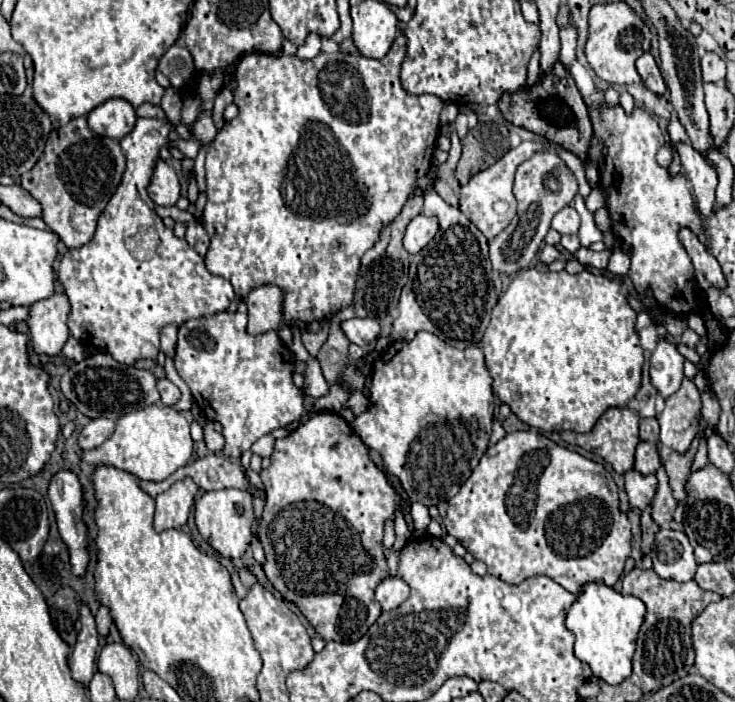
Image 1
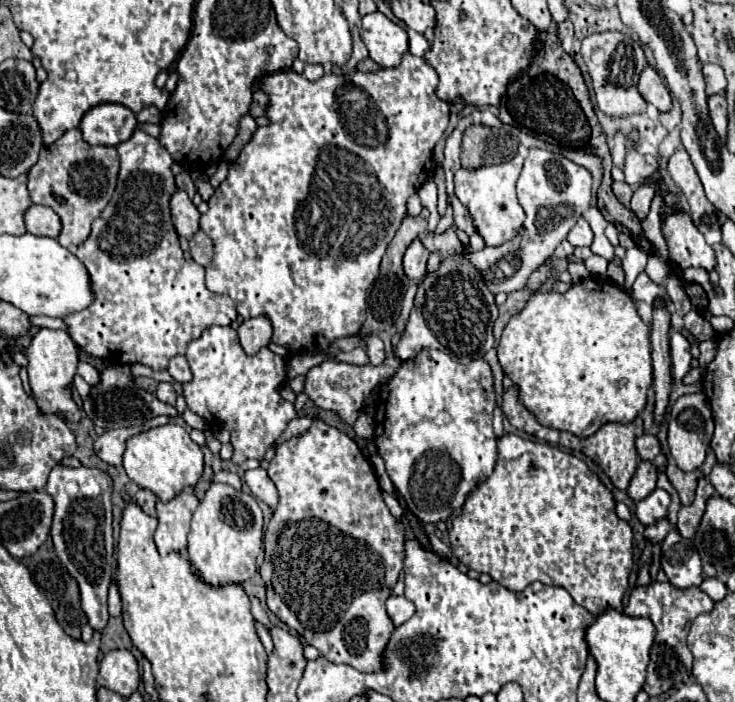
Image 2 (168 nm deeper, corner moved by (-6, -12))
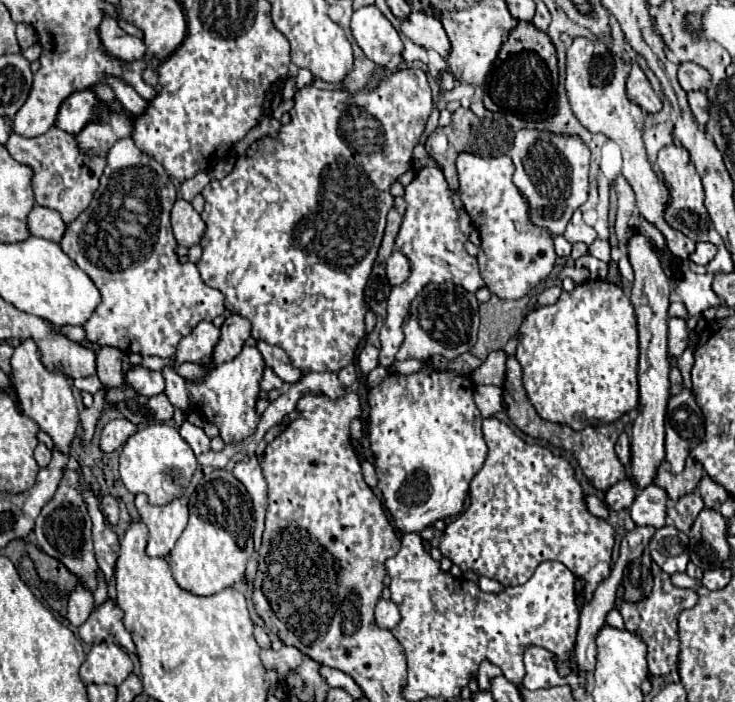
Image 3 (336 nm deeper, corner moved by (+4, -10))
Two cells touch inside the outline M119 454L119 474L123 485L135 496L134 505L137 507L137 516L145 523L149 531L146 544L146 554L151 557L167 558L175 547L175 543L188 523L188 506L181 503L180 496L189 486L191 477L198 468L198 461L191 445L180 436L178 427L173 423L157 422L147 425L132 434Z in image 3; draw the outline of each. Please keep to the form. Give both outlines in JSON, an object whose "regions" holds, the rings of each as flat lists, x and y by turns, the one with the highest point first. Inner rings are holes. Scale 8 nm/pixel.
{"regions":[[[173,423,147,425,132,434,122,447,118,459,121,481,134,495,145,494,151,505,169,504,174,498,180,498,199,466,191,445]],[[136,494,137,516,149,531,146,554,167,558,188,523,188,506,174,498,169,504,151,505,145,494]]]}

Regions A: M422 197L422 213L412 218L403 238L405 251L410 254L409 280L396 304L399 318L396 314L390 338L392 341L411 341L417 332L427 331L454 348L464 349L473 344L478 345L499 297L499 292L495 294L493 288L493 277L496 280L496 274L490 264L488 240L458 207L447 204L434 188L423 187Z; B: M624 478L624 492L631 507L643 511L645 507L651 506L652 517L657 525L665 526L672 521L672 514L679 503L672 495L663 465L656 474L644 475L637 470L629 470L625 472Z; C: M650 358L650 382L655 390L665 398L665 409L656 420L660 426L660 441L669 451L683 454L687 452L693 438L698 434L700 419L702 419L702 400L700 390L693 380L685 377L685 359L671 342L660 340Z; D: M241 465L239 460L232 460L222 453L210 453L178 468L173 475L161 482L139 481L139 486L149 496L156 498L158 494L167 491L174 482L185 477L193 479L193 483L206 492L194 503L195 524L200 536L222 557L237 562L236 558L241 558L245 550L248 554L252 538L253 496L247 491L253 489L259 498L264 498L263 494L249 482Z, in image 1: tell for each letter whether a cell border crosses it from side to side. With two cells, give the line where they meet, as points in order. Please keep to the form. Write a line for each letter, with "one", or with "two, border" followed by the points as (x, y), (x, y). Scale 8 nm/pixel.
A: two, border (422, 213), (431, 213), (437, 218), (438, 230), (424, 247), (410, 255)
B: two, border (656, 474), (657, 487), (651, 500), (651, 505)
C: two, border (684, 375), (680, 381), (680, 386), (666, 399)
D: two, border (247, 490), (229, 487), (206, 493)

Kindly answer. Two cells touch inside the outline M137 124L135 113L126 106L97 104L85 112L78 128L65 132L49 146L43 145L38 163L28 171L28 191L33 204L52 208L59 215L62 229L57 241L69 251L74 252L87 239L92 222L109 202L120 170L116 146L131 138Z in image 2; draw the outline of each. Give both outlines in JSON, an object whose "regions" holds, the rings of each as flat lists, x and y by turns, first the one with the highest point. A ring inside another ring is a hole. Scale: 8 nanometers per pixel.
{"regions":[[[107,102,87,110,78,130,88,144,116,147,131,138,137,124,137,117,129,108]],[[78,128,65,132,59,140,49,146,43,145,42,151,39,152,38,163,27,173,28,191,34,205,47,206,59,215,62,225,61,233,57,237,59,244,74,252,79,244,87,239,92,222,101,215,115,190,119,170,120,160,116,147,88,144,83,140]]]}

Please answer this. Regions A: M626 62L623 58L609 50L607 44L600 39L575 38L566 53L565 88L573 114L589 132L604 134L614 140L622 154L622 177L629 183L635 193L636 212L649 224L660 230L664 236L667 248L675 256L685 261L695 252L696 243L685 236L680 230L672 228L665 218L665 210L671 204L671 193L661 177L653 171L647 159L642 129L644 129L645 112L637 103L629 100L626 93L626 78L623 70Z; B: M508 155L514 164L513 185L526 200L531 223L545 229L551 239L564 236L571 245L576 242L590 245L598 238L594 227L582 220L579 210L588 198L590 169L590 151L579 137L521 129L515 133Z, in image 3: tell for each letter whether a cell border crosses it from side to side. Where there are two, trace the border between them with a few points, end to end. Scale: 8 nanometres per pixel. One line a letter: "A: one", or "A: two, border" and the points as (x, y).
A: one
B: two, border (578, 208), (569, 218), (562, 234)

